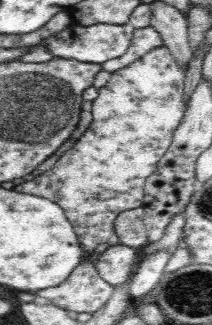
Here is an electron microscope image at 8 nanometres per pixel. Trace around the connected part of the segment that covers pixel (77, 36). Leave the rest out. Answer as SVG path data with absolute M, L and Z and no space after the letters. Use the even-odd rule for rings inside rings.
M74 23L57 35L47 37L39 46L46 47L55 58L75 60L85 64L103 64L104 62L122 57L132 43L133 28L129 24L109 25L99 23L81 27Z

